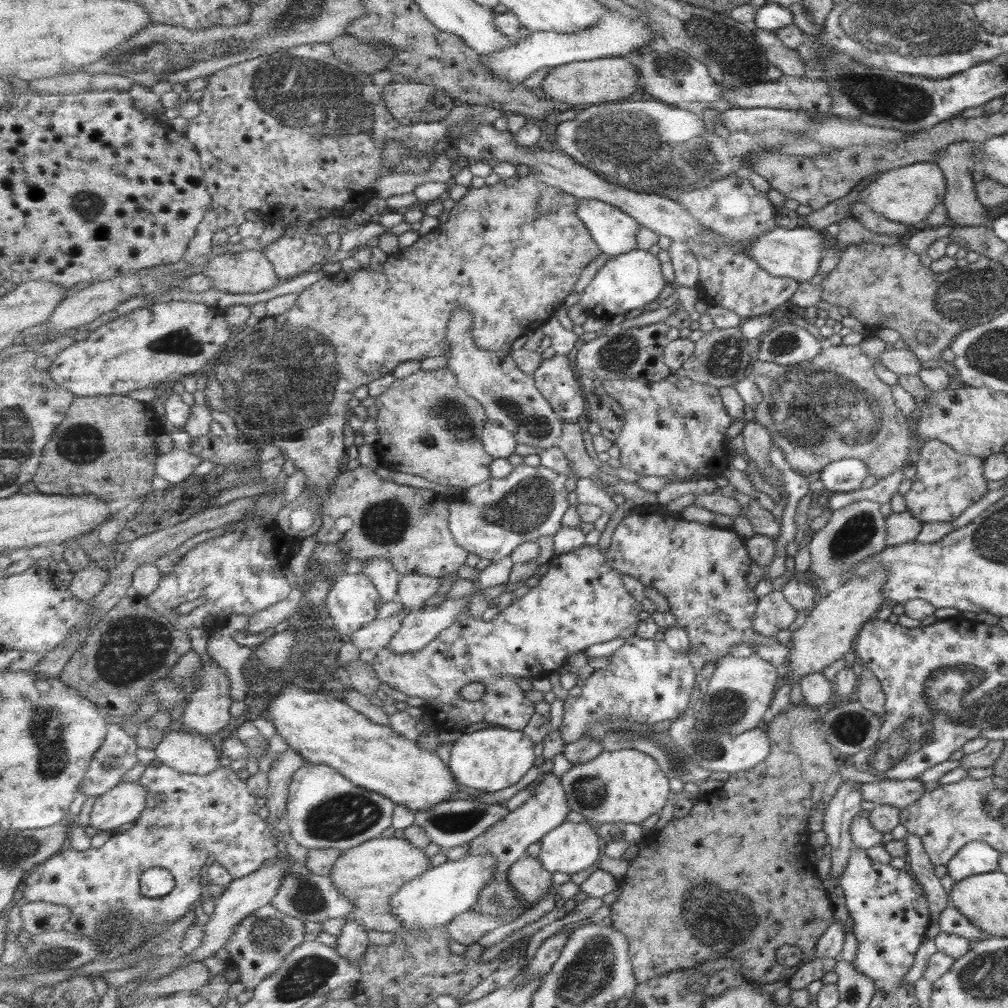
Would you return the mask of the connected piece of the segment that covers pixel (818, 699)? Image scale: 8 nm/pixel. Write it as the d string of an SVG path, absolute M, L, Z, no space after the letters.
M821 672L803 675L799 680L799 685L802 695L801 702L809 707L823 710L836 699L833 684L827 681Z

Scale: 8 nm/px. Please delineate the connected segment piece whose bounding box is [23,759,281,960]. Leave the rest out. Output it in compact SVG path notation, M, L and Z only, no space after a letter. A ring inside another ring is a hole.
M156 759L151 765L147 766L139 782L148 789L149 795L147 798L147 809L141 814L138 821L135 822L134 827L125 833L112 835L106 843L99 848L89 847L83 851L77 851L72 847L63 848L55 854L55 856L48 858L43 864L37 865L35 867L35 871L33 871L24 882L25 889L23 890L23 898L25 898L27 902L43 901L71 907L71 918L69 918L69 920L67 920L64 924L64 929L72 933L79 933L95 939L95 941L99 943L99 947L103 949L103 960L106 958L107 960L117 957L121 958L121 955L129 954L137 947L145 946L147 940L154 937L147 937L147 927L151 927L151 925L153 925L153 927L159 927L159 929L166 930L165 925L167 925L167 921L176 921L180 917L184 916L185 912L189 910L189 906L191 906L191 904L198 905L198 901L202 900L202 887L201 884L199 884L198 879L200 878L201 868L203 868L203 866L209 866L211 862L222 864L229 870L229 872L231 872L233 879L239 879L247 877L248 874L254 873L263 866L263 862L267 862L267 860L271 860L271 858L277 858L279 854L281 854L281 850L277 848L278 841L273 837L273 832L271 832L273 828L267 824L267 822L265 822L259 814L253 814L253 812L251 812L251 808L257 805L257 798L255 798L253 794L250 794L247 784L245 784L245 782L243 782L243 780L241 780L241 778L239 778L239 776L237 776L230 767L219 766L218 770L203 776L178 772L177 770L166 766L166 764L161 762L161 760ZM153 867L165 868L171 871L171 873L173 873L173 877L175 878L175 889L165 897L150 898L145 897L141 893L141 876L146 870Z

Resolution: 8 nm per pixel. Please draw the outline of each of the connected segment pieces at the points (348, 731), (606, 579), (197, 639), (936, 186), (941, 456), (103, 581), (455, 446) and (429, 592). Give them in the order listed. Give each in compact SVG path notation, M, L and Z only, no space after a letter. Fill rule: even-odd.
M287 683L277 695L271 698L266 707L266 718L277 728L278 734L285 739L303 759L317 765L334 767L340 774L350 779L356 786L373 790L391 798L398 806L407 806L414 812L429 810L446 800L462 797L458 794L454 775L449 766L433 751L423 749L418 743L403 738L391 726L381 726L367 715L349 706L339 695L326 691L314 692L301 686Z
M585 544L582 548L573 550L565 555L556 555L549 560L549 568L546 574L541 577L540 583L533 588L531 588L528 593L525 593L522 597L514 599L511 601L510 605L499 611L491 621L485 621L482 617L473 618L468 611L465 611L457 617L457 621L443 629L443 632L439 634L439 637L433 639L427 646L423 649L415 652L405 652L405 654L397 654L391 648L385 647L378 650L378 654L375 657L373 666L375 672L381 682L385 682L389 687L392 687L407 696L413 701L418 703L418 699L422 700L422 708L427 712L427 716L432 720L433 725L437 726L439 729L445 731L459 730L465 732L469 726L473 724L479 724L479 722L487 722L492 724L492 726L505 727L506 729L521 731L531 720L531 716L535 714L535 703L531 702L529 698L525 697L523 694L523 689L519 686L519 681L517 678L531 679L531 674L536 675L547 675L552 671L557 671L563 667L567 660L571 659L577 652L593 646L593 644L599 644L599 642L609 642L609 640L615 640L615 638L628 639L630 636L636 634L638 626L640 623L639 614L643 612L643 604L623 586L623 580L621 580L621 573L615 570L614 567L610 566L607 562L606 554L601 554L599 546ZM471 682L481 682L485 684L486 690L483 696L475 701L467 701L461 696L459 696L459 690Z
M193 628L189 632L185 632L191 640L191 649L199 652L202 658L202 663L205 666L205 671L202 672L201 688L190 696L190 703L183 709L181 716L183 726L188 730L195 730L202 735L217 734L217 730L223 730L232 716L229 713L231 710L231 679L227 674L227 669L223 668L208 652L209 633L202 628Z
M917 162L885 171L877 176L862 190L857 191L856 202L863 202L871 212L875 212L891 222L924 226L927 213L935 207L935 203L942 202L943 193L945 193L945 182L936 163Z
M936 440L922 441L917 452L915 473L910 478L911 486L903 498L907 512L918 521L952 521L967 506L987 493L982 459L971 454L959 454L947 444Z
M91 562L87 567L74 572L69 589L73 591L75 597L84 601L91 601L93 597L109 584L111 571L103 570L97 562Z
M445 366L442 369L428 371L421 369L419 372L416 372L407 378L395 378L394 382L391 383L387 390L375 398L374 407L378 411L376 421L377 427L379 427L379 440L375 444L374 449L377 458L383 467L393 471L415 474L425 478L426 480L441 484L443 486L460 487L462 490L471 488L471 486L481 484L482 482L487 482L492 477L491 467L495 458L493 458L486 451L486 447L484 446L482 440L483 429L486 428L486 422L488 418L486 410L482 404L479 403L478 400L473 396L471 396L469 391L467 391L466 388L458 382L458 376L453 370L451 370L449 366Z
M405 573L399 583L400 603L411 610L425 608L425 602L433 598L439 590L441 580L431 576Z

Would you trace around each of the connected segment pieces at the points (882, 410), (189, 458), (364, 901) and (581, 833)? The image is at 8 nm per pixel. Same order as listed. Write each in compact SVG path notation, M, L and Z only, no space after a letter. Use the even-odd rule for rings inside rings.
M823 342L815 358L787 366L757 359L753 361L748 379L758 386L762 395L760 405L753 407L753 419L767 429L771 443L779 447L789 467L801 476L820 471L834 460L855 458L865 463L867 474L879 480L905 463L910 440L909 422L894 405L890 386L875 376L871 361L858 345L831 346Z
M173 448L168 453L159 453L158 476L173 485L188 481L201 461L191 450Z
M376 838L344 851L333 866L330 878L342 894L355 903L355 912L345 916L346 921L359 921L368 930L397 933L403 929L401 919L393 913L391 899L410 881L431 870L431 857L403 838Z
M565 822L562 826L555 828L541 840L542 851L539 859L547 870L553 872L565 872L571 875L575 872L589 870L601 853L599 848L599 835L597 831L590 828L586 823Z

